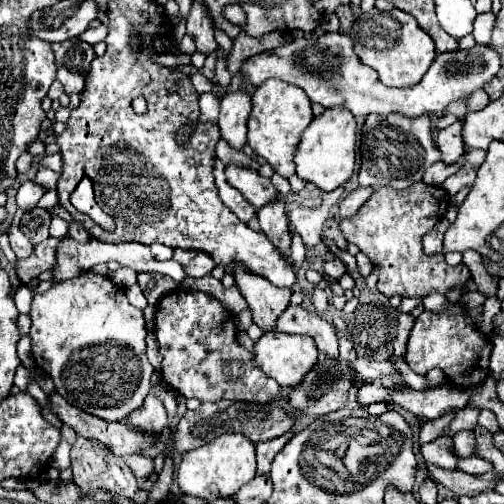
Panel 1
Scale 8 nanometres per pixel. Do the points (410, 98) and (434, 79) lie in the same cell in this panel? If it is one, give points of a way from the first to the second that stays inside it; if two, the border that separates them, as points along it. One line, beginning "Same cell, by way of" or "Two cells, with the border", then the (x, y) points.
Same cell, by way of (417, 97)

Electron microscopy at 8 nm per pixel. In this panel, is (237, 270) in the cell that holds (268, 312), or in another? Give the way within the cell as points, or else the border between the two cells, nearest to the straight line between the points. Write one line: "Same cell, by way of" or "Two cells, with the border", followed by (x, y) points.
Same cell, by way of (256, 291)

